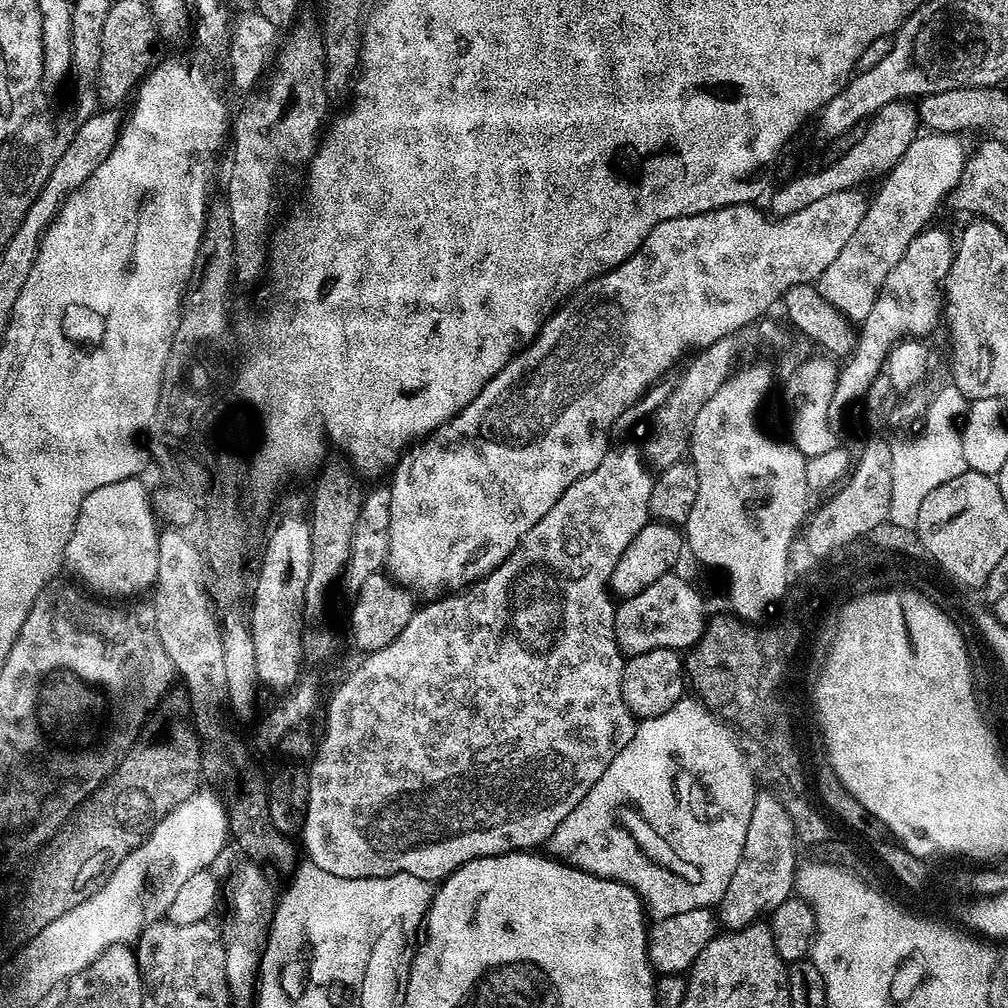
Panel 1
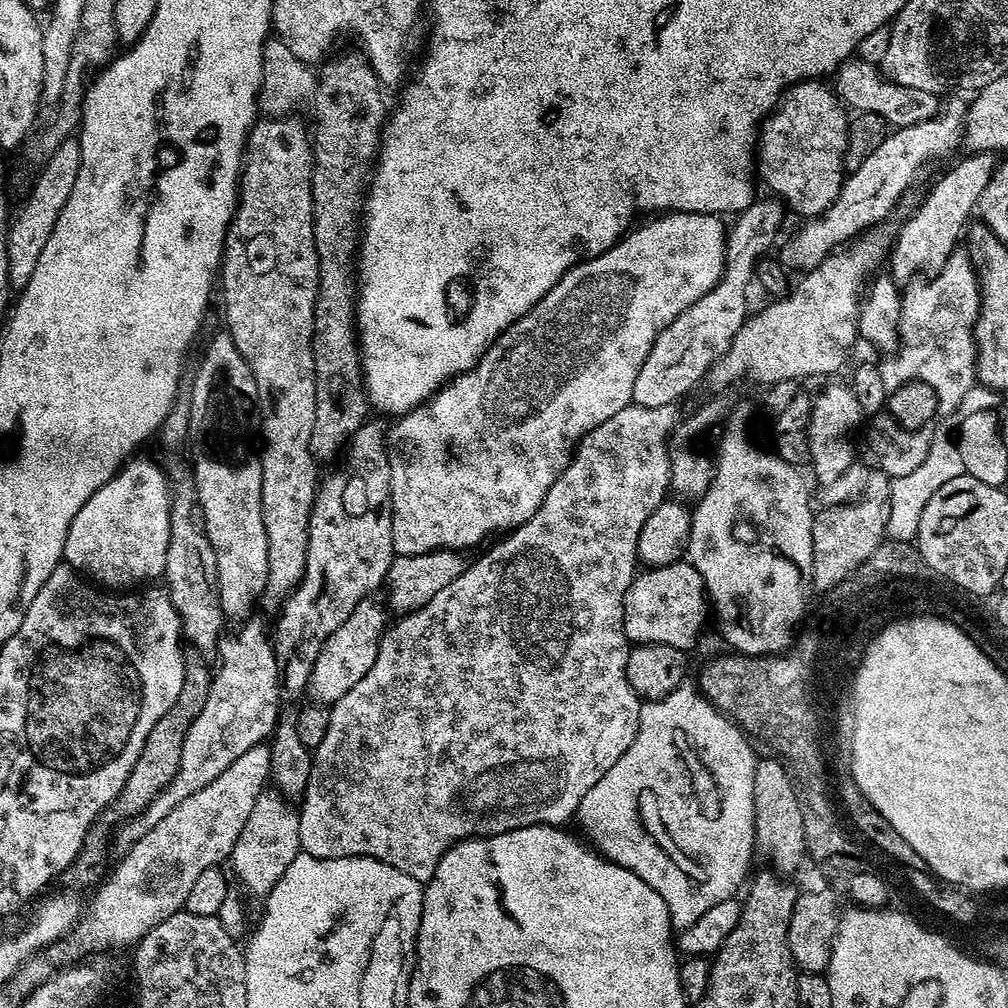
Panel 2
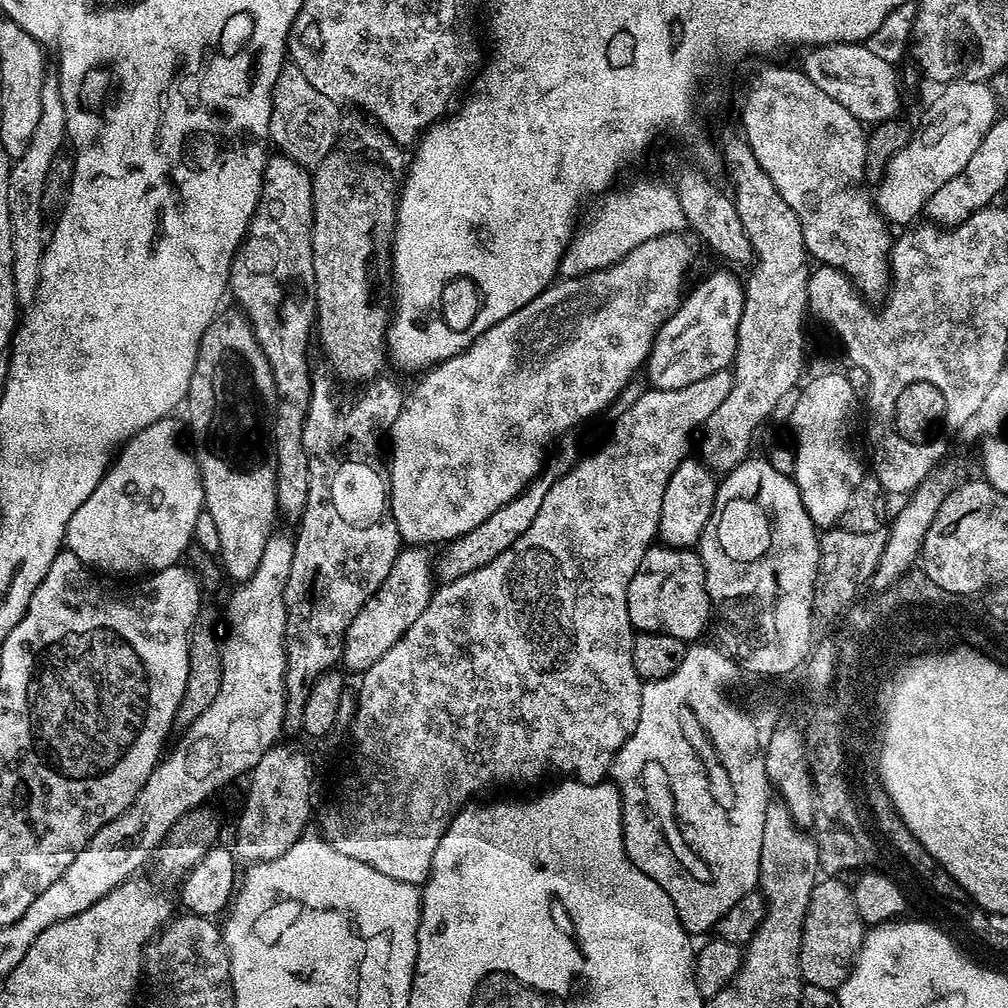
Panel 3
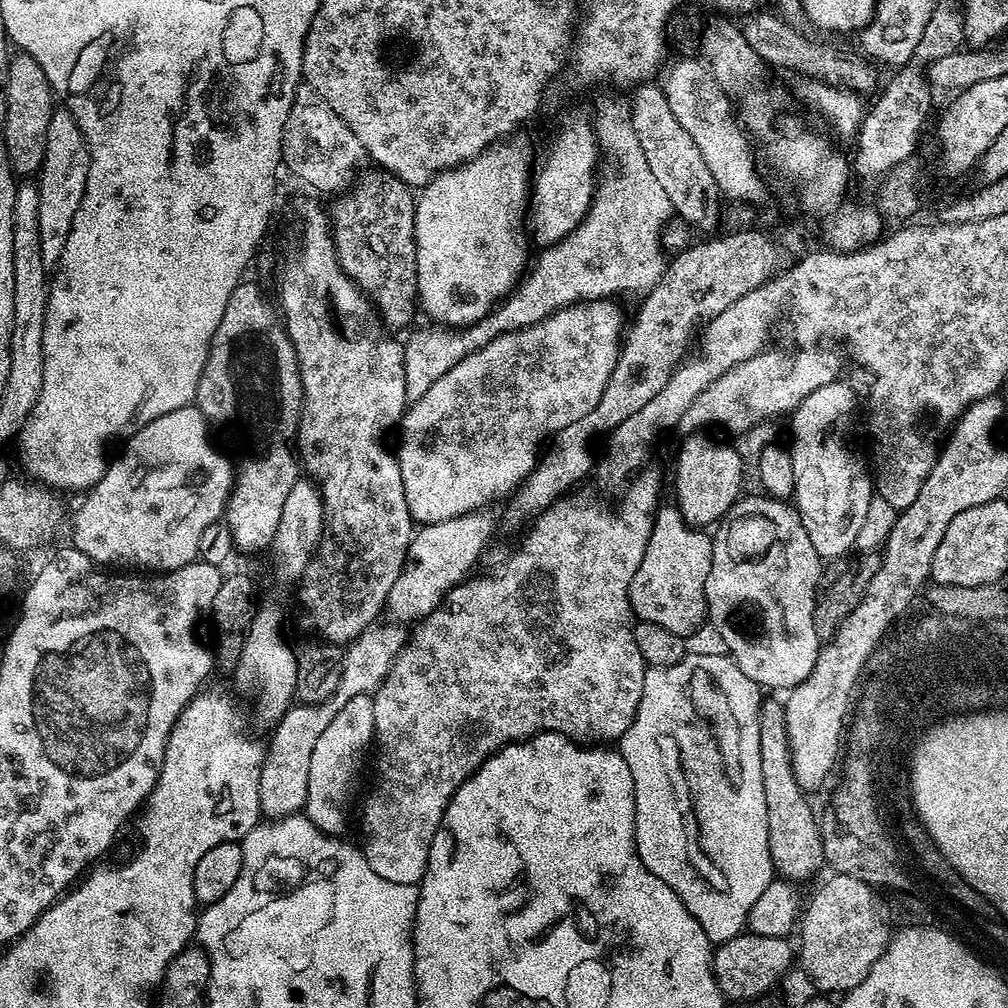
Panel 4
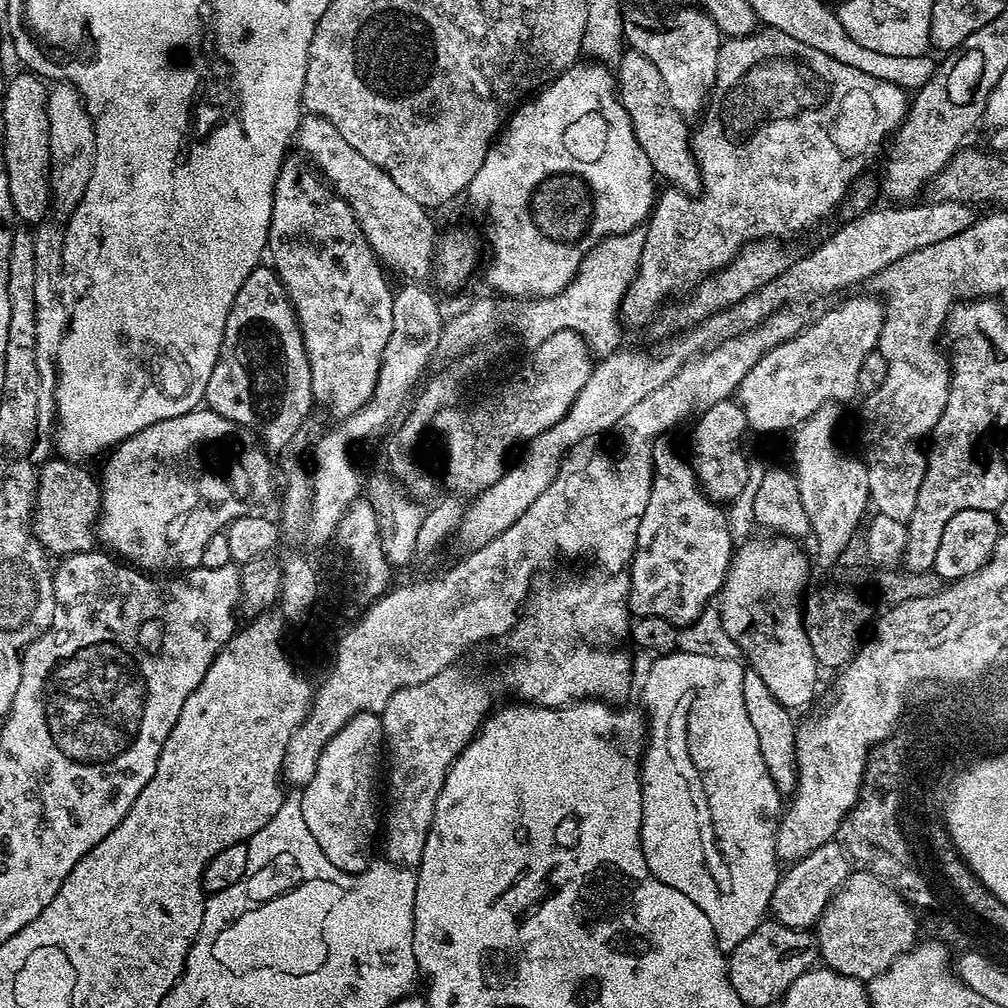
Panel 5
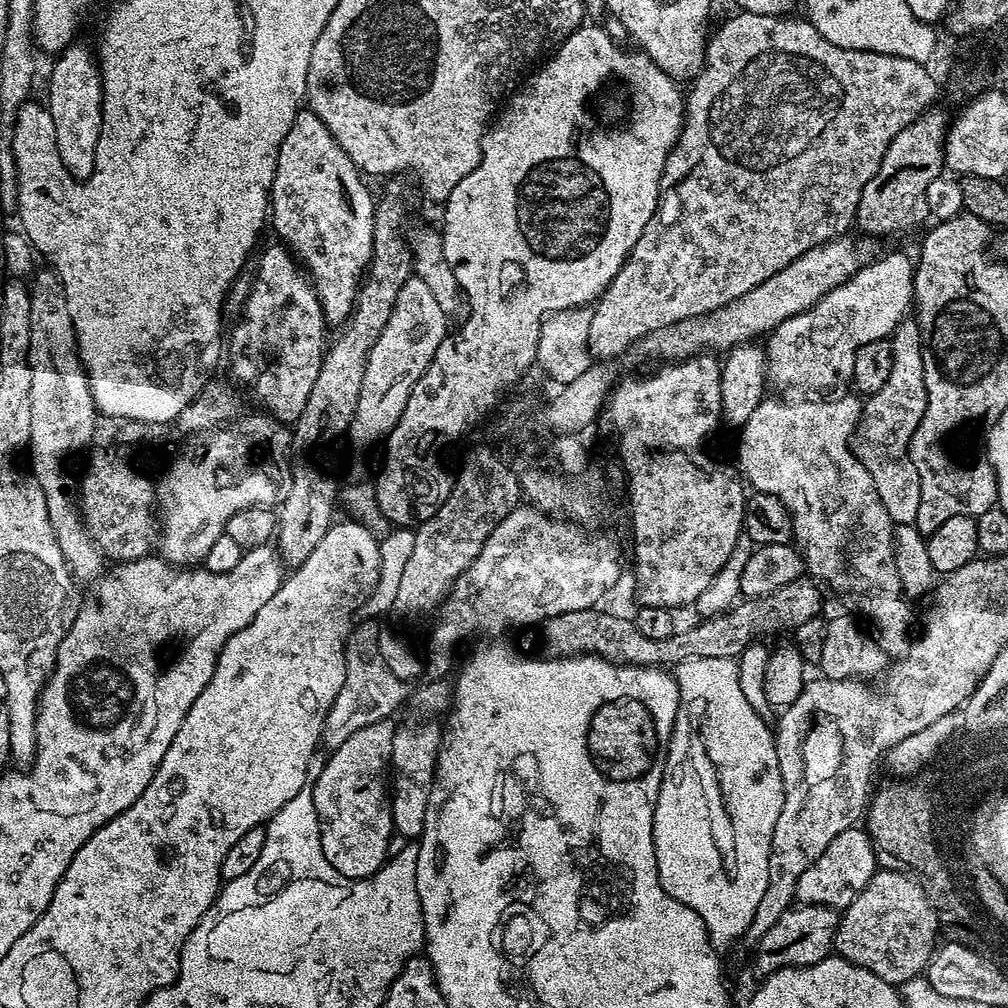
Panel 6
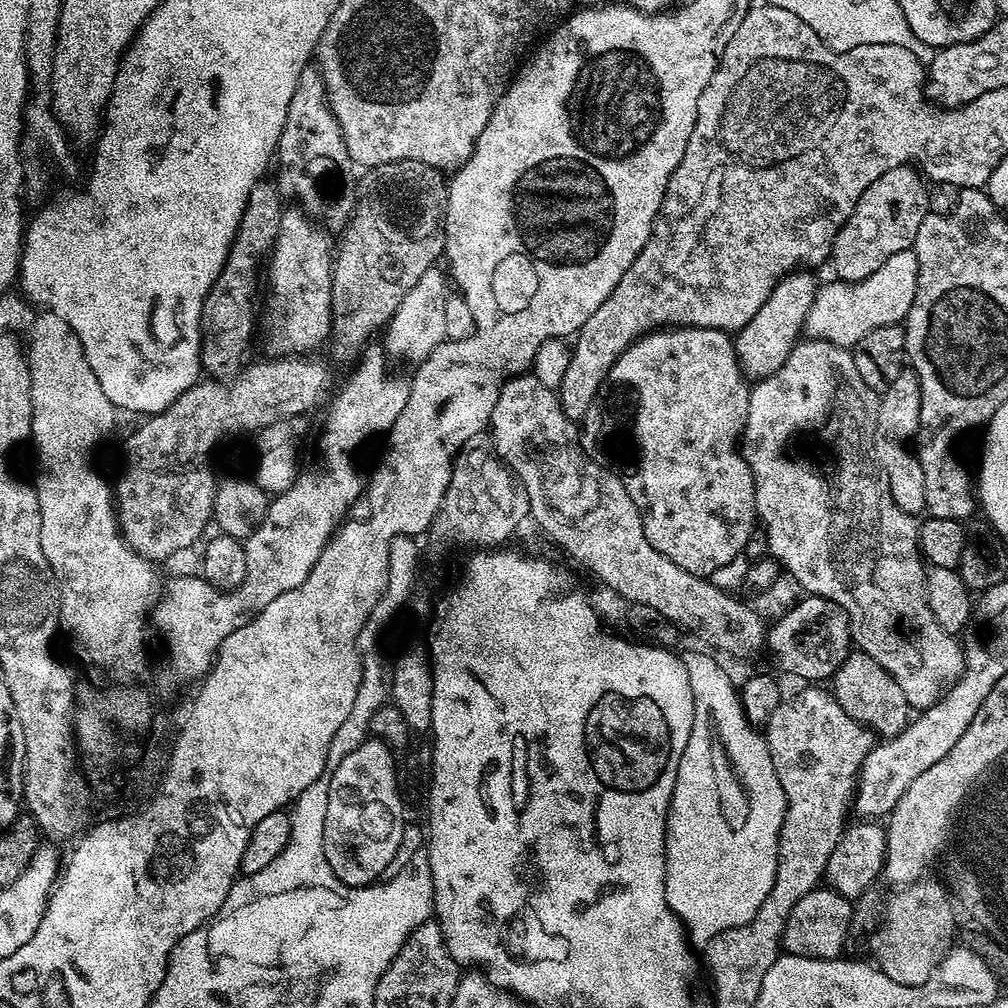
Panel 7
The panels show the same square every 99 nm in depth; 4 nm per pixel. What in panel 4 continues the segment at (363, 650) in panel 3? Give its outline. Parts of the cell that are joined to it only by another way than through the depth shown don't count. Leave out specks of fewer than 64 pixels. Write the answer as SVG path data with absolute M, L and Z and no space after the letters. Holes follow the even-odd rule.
M491 511L471 512L446 522L425 524L415 529L398 582L390 586L386 612L393 621L408 626L430 615L444 603L449 592L469 579L476 559L484 552L492 536Z

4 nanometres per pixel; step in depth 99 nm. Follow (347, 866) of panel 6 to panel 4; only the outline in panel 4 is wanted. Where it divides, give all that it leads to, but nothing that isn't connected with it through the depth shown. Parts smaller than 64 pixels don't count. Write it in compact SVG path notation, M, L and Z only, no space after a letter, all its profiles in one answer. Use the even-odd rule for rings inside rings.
M372 696L350 698L326 730L318 737L314 754L310 754L310 782L306 790L306 802L302 812L328 836L336 836L348 824L348 811L352 808L352 791L364 764L364 755L373 747L376 738L374 730L374 702Z

